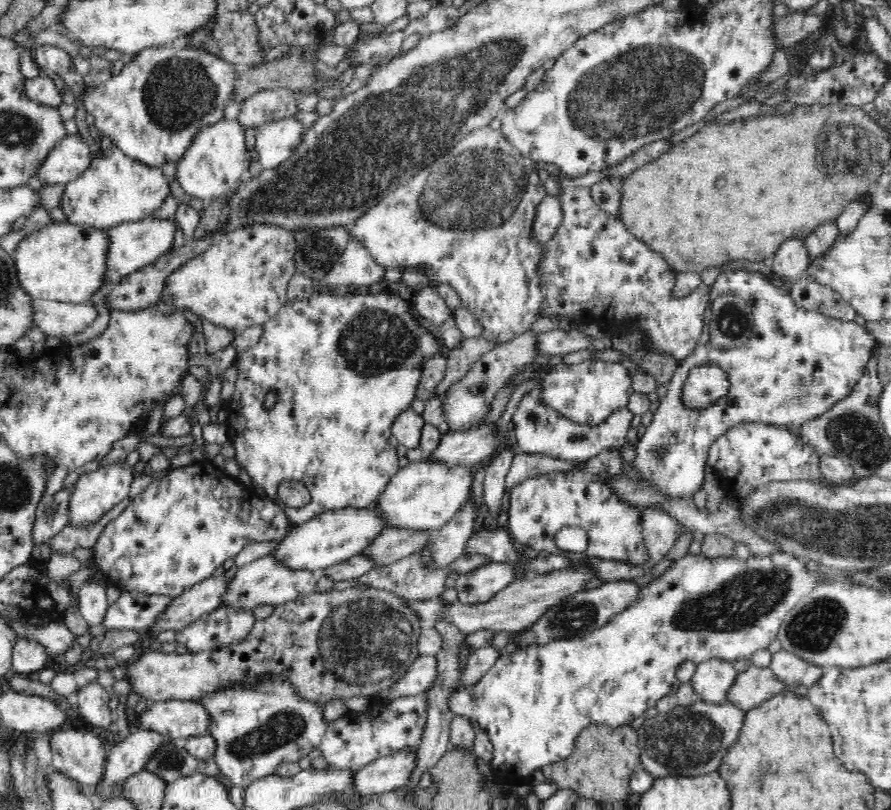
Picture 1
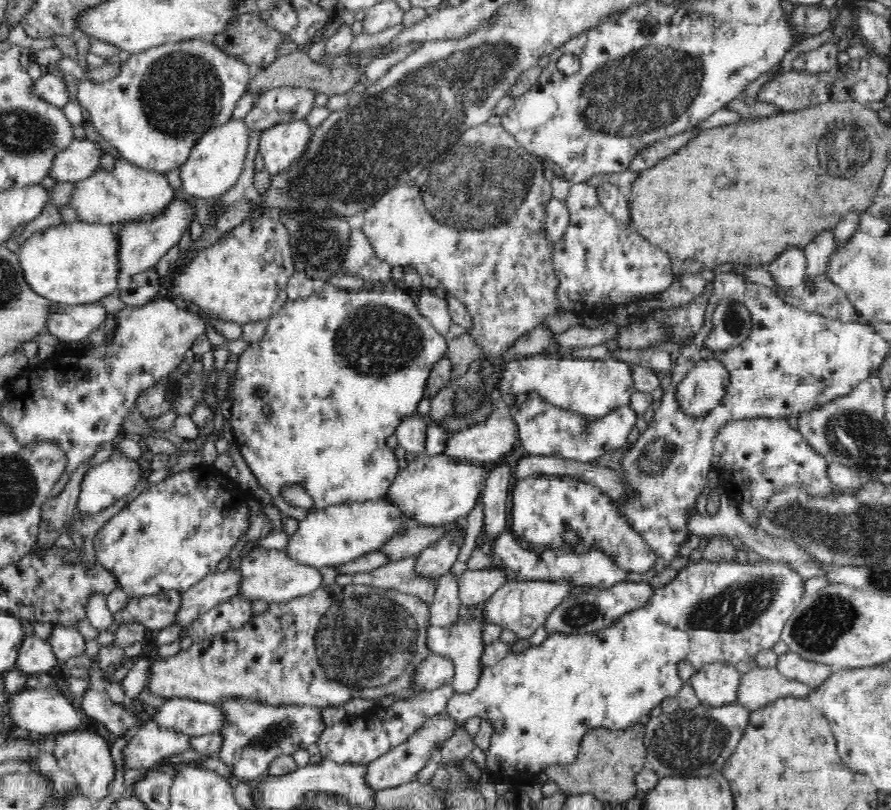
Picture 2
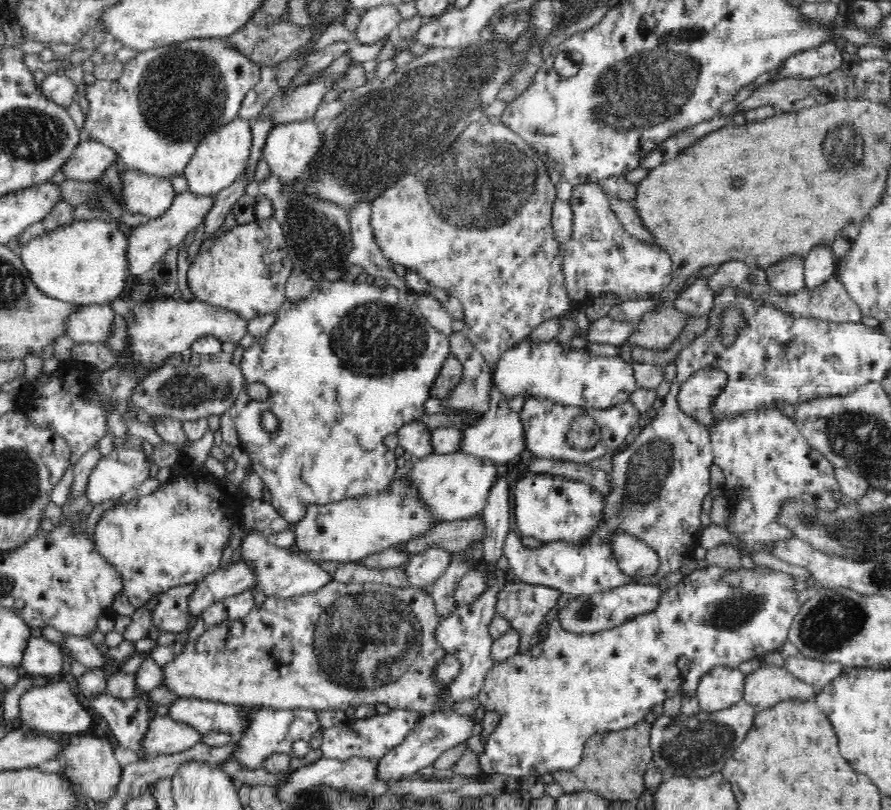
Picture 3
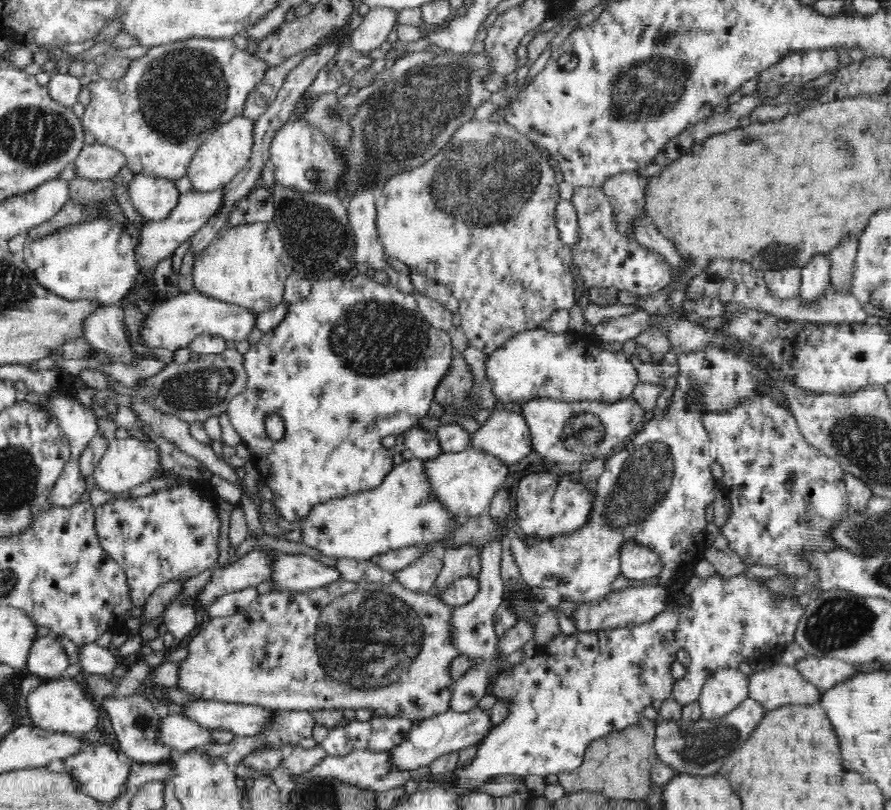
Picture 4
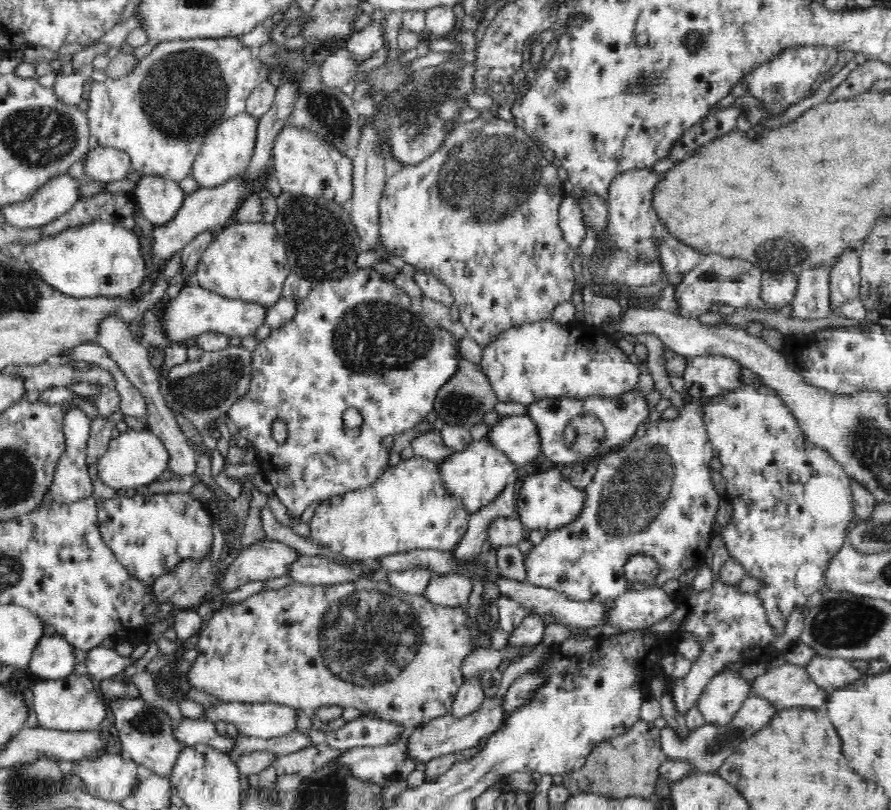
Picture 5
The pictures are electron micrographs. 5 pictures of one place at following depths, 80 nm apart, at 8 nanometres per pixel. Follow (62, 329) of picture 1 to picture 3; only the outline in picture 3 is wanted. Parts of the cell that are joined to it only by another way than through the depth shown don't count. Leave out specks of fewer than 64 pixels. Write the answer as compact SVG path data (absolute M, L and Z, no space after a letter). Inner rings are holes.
M107 304L80 305L70 316L68 336L74 343L112 346L114 318L116 312Z

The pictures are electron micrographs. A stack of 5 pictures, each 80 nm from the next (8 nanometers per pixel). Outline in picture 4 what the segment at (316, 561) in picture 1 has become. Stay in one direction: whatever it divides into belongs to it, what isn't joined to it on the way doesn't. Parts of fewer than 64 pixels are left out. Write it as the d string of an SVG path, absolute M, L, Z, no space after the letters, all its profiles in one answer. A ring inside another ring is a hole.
M425 460L402 462L393 466L382 484L370 491L358 491L313 506L302 522L300 541L327 556L359 561L370 561L390 551L444 542L461 528L463 518L450 511L434 490Z

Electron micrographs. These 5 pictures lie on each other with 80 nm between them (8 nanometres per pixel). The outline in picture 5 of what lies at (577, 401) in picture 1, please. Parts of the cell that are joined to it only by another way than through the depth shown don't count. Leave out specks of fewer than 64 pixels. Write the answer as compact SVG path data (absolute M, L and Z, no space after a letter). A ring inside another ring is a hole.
M544 317L539 321L528 321L512 325L504 332L481 348L479 364L484 374L490 379L494 393L502 402L518 402L528 407L544 399L570 397L583 399L587 396L613 397L628 392L639 379L640 369L631 358L616 344L614 335L609 335L596 325L585 321L556 323L554 317Z

